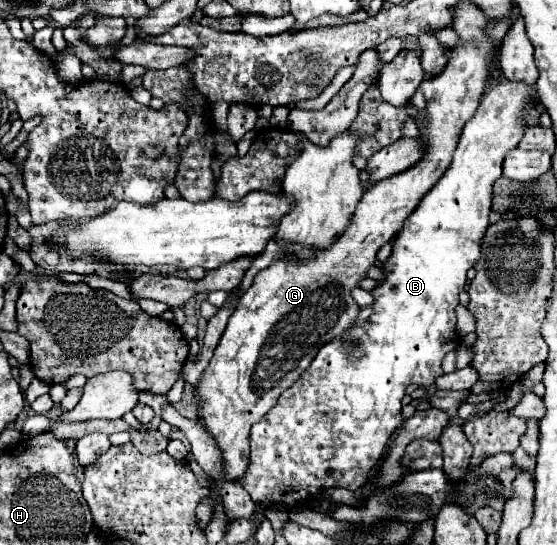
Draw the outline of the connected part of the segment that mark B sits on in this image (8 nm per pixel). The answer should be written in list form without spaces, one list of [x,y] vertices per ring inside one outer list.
[[[498,78],[484,94],[474,118],[468,120],[468,124],[464,126],[462,130],[462,136],[460,136],[460,142],[458,142],[458,148],[454,152],[454,158],[452,158],[452,164],[450,168],[444,172],[444,176],[436,182],[436,186],[422,198],[422,202],[418,204],[418,208],[412,212],[412,216],[404,222],[404,228],[400,230],[400,234],[396,236],[394,244],[392,244],[392,256],[384,262],[384,272],[386,272],[386,278],[380,282],[380,286],[376,290],[372,290],[374,294],[374,306],[368,306],[368,308],[362,308],[360,310],[360,316],[358,316],[358,324],[352,326],[352,330],[346,330],[340,338],[328,342],[326,346],[322,346],[322,350],[316,354],[316,358],[312,360],[312,364],[308,366],[308,370],[298,378],[296,384],[292,384],[276,402],[276,406],[264,414],[264,418],[260,422],[256,422],[252,426],[252,432],[250,432],[250,464],[248,464],[248,470],[244,472],[244,476],[238,480],[246,492],[250,494],[250,498],[254,500],[254,504],[260,504],[260,506],[274,506],[274,504],[288,504],[288,506],[296,506],[300,502],[306,502],[310,496],[292,496],[292,494],[310,494],[310,492],[316,492],[316,490],[322,490],[322,488],[332,488],[332,486],[342,486],[342,488],[348,488],[348,490],[358,490],[360,486],[364,486],[364,482],[368,480],[368,474],[372,470],[372,466],[378,462],[378,458],[382,456],[392,432],[402,424],[402,396],[406,394],[406,388],[410,384],[414,386],[432,386],[434,380],[444,374],[440,364],[442,364],[442,358],[448,350],[454,350],[458,344],[460,344],[460,338],[456,334],[456,314],[454,314],[454,308],[458,306],[458,294],[464,290],[464,284],[466,284],[466,272],[474,266],[474,262],[480,258],[480,240],[490,224],[488,216],[490,216],[490,200],[492,200],[492,184],[502,176],[502,162],[504,162],[504,156],[508,150],[516,148],[516,144],[520,142],[524,130],[526,130],[526,124],[524,124],[524,114],[528,114],[528,106],[532,104],[532,92],[534,88],[528,86],[526,82],[512,82],[508,78]]]

